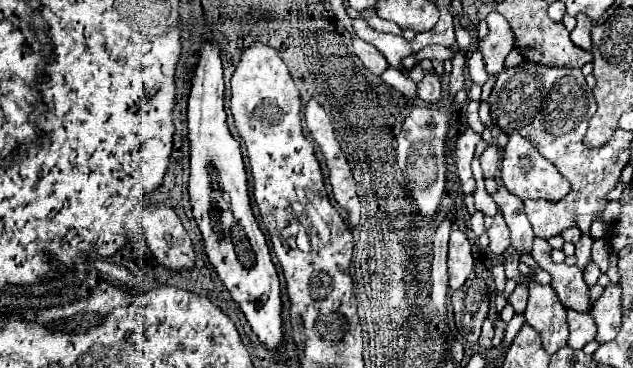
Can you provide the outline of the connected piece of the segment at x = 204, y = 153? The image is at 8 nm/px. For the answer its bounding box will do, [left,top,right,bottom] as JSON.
[188,41,282,351]

